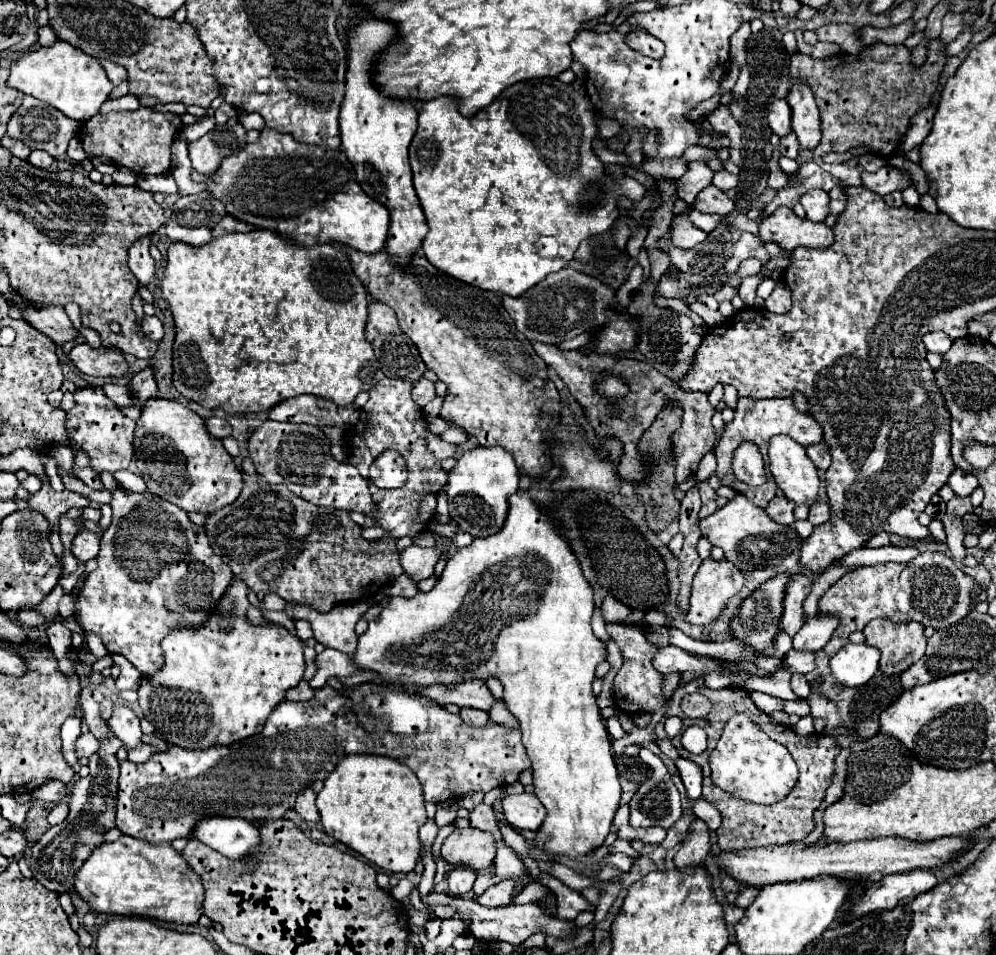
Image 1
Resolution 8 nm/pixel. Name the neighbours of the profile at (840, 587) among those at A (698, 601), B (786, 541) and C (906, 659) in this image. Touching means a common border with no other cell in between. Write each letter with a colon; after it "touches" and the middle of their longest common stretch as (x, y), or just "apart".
A: apart
B: apart
C: touches (893, 622)

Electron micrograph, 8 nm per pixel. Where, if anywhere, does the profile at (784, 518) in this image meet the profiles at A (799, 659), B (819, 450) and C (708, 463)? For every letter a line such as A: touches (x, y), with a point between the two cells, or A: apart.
A: apart
B: apart
C: apart

